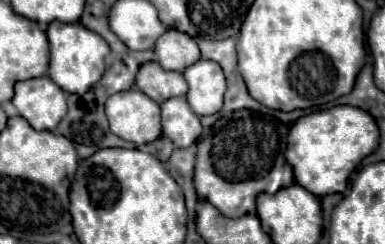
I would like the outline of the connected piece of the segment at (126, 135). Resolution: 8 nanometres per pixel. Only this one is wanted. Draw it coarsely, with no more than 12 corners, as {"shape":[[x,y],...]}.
{"shape":[[138,89],[110,95],[114,135],[136,145],[162,133],[160,105]]}

